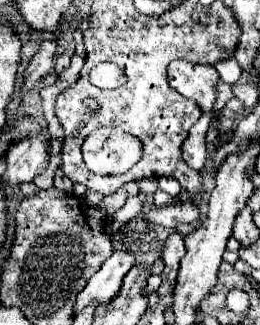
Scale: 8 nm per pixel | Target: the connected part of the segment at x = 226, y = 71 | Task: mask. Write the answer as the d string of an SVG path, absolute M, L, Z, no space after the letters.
M227 58L227 60L221 60L217 64L213 64L213 68L217 70L219 78L227 84L235 84L239 78L241 78L241 68L237 66L237 60L235 58Z

